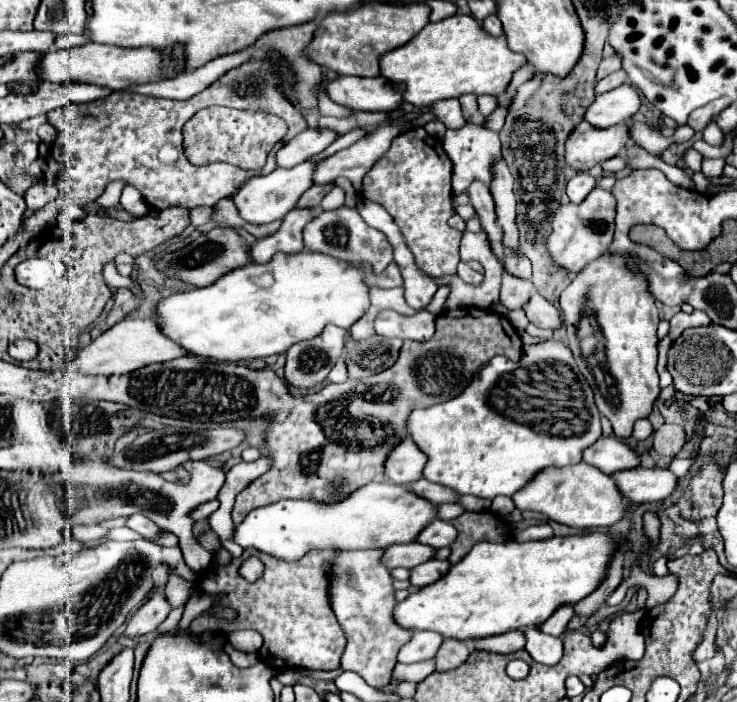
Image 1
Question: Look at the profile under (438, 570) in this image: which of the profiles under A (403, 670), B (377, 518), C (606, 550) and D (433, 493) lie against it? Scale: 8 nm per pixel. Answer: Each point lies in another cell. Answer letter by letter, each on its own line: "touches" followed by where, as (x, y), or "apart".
A: apart
B: apart
C: touches (437, 579)
D: apart

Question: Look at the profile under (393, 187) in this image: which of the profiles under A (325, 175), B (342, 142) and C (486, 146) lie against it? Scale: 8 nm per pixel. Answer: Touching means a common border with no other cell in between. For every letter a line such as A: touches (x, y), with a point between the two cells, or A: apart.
A: touches (380, 157)
B: apart
C: touches (450, 161)

